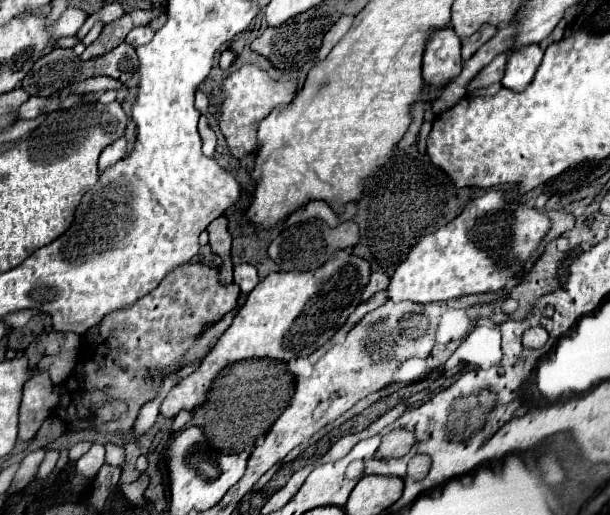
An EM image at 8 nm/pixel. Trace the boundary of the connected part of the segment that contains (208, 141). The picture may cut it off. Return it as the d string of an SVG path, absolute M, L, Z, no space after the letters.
M201 115L201 119L199 119L199 135L203 139L203 153L213 155L213 151L215 151L215 133L209 127L205 115Z

